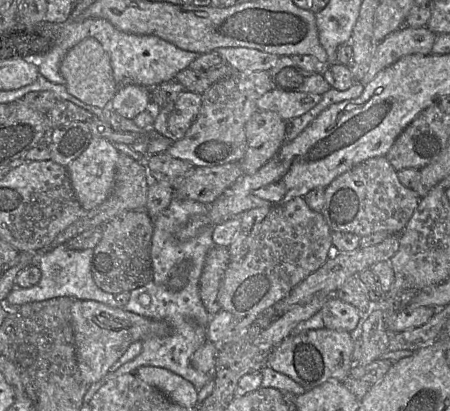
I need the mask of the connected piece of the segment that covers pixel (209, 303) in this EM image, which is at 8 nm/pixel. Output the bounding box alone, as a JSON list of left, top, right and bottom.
[199,246,229,315]

